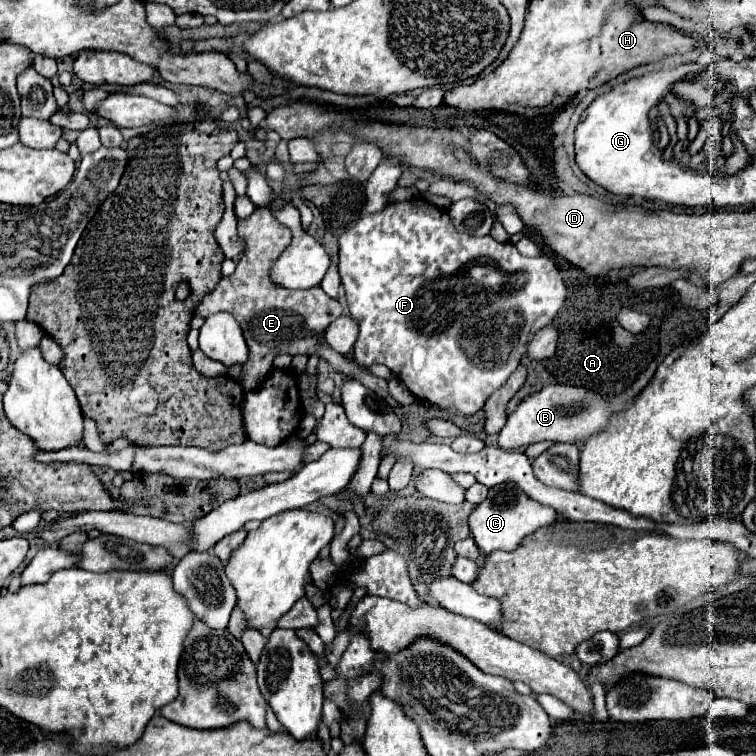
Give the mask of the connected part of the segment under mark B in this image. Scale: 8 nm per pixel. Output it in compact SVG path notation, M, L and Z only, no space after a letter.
M547 385L539 393L525 397L515 411L507 415L507 423L499 433L499 447L519 449L537 441L551 439L555 443L573 443L577 439L589 439L603 431L609 423L611 411L597 393L575 385Z

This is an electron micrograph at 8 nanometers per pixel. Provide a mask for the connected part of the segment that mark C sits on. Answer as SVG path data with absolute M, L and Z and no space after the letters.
M511 483L491 487L489 495L485 501L481 501L469 515L469 527L475 537L477 547L481 549L483 555L489 555L497 549L501 551L515 551L515 547L521 545L525 535L531 535L539 527L545 527L555 521L555 509L535 503L529 495L519 491L517 487L511 487Z

